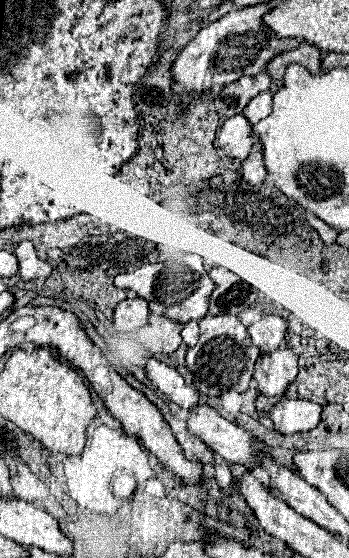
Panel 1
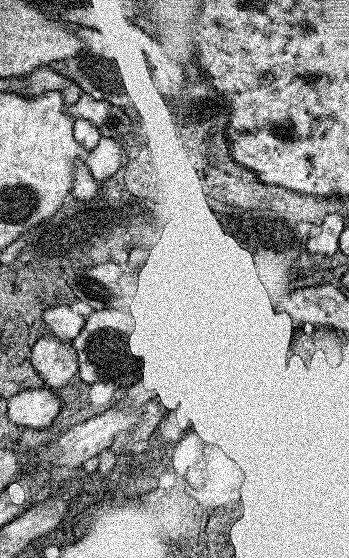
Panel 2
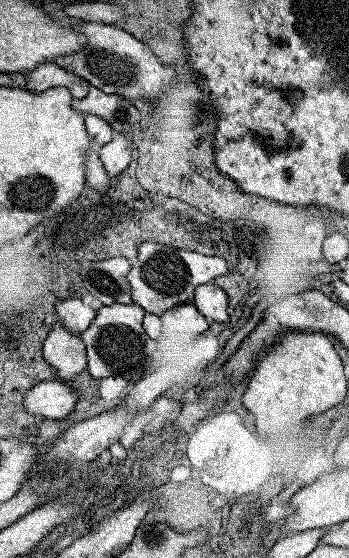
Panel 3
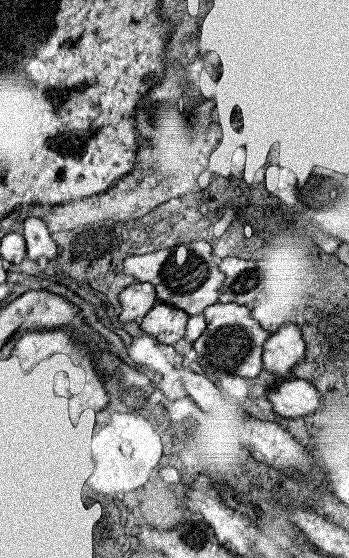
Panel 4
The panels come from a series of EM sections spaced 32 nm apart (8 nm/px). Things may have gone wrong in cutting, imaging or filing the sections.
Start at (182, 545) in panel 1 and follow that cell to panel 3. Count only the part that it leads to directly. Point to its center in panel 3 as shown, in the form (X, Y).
(155, 548)

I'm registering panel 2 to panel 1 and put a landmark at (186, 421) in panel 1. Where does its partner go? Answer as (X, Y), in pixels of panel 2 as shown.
(145, 413)

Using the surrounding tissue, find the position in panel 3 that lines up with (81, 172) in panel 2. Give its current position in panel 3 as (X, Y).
(96, 164)

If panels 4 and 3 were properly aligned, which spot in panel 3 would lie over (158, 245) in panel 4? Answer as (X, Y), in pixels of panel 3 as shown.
(190, 245)

